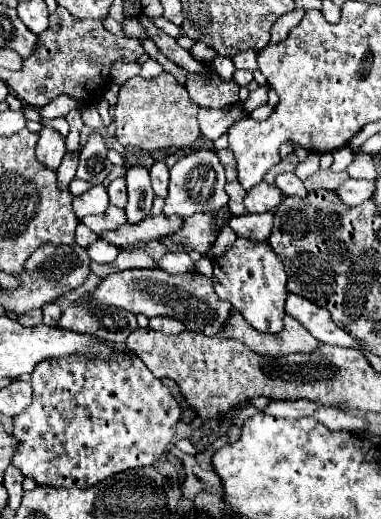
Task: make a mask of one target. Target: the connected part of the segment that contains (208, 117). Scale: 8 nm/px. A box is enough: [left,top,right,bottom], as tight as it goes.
[197,103,247,141]

